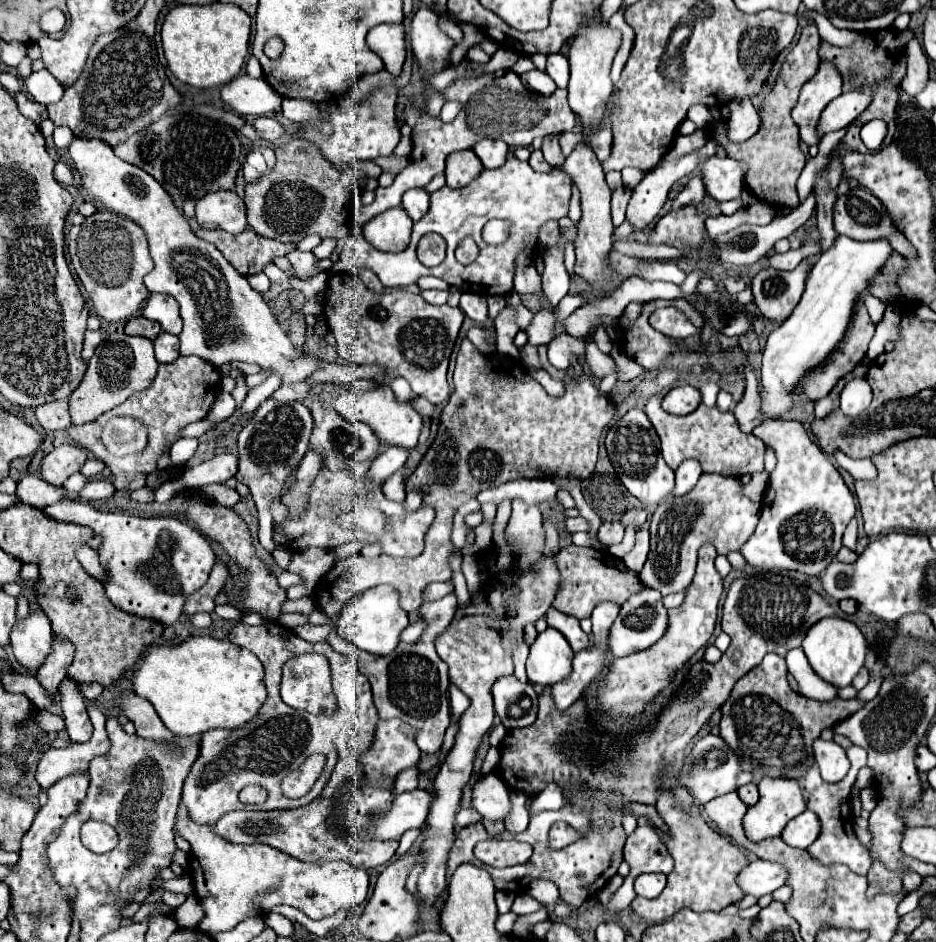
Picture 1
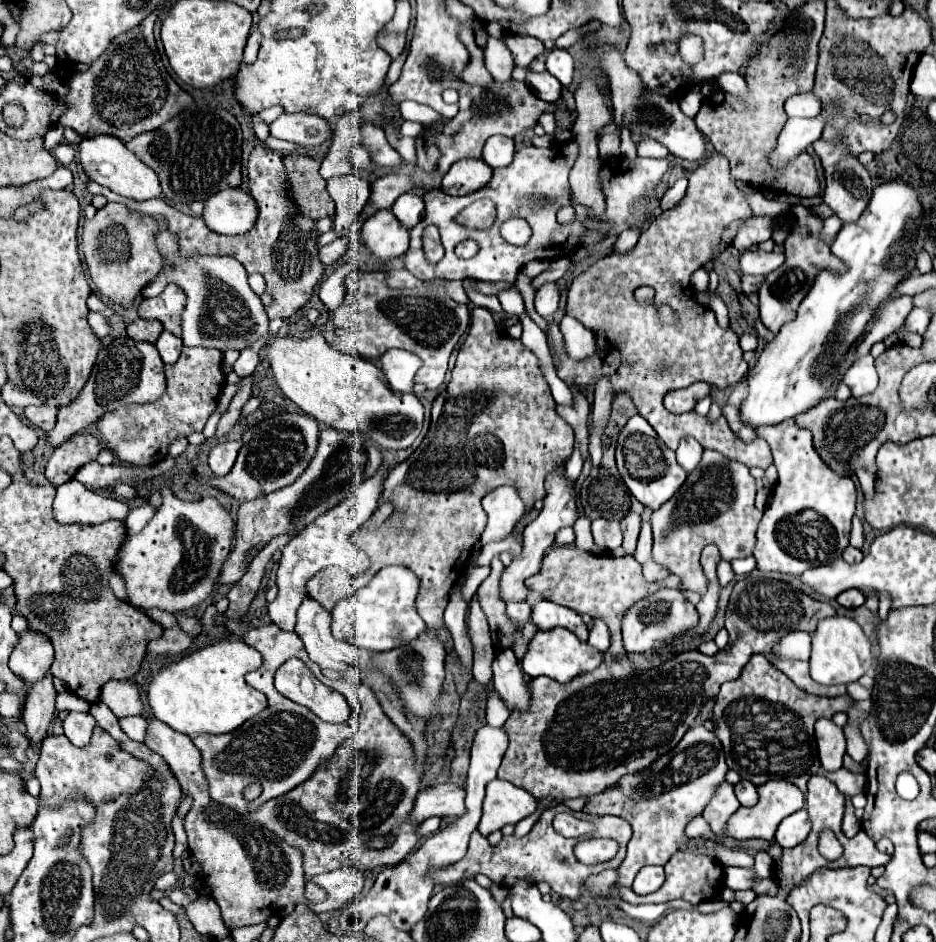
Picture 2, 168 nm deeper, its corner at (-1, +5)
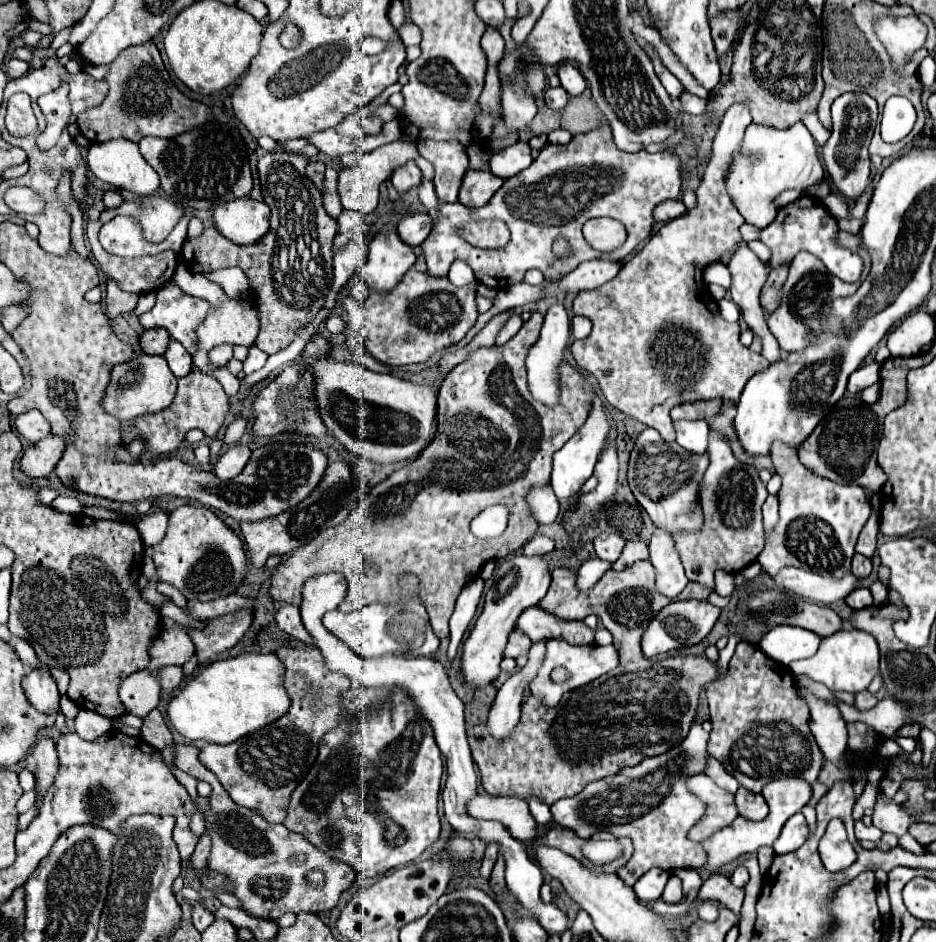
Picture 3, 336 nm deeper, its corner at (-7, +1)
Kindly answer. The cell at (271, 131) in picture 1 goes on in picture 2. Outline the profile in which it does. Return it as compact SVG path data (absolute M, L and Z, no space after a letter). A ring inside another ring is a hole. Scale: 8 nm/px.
M282 113L272 125L270 133L276 139L292 141L302 147L322 145L330 139L330 125L326 119L320 119L318 115L306 115L306 113Z

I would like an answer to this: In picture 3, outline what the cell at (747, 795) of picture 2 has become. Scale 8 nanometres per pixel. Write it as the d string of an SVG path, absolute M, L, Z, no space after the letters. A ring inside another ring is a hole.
M740 787L736 791L736 805L738 805L740 815L750 821L762 821L768 815L768 805L766 805L764 797L758 793L752 793L744 787Z

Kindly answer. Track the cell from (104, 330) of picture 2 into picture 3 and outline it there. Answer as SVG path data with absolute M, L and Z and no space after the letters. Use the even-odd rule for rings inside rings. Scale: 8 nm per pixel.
M106 281L106 317L114 321L126 311L134 311L138 303L138 294L126 293L118 289L112 281Z

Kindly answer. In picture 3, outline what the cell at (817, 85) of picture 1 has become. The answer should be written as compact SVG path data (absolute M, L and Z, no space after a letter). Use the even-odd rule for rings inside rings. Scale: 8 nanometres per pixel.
M808 113L808 115L804 115L804 117L802 117L802 123L808 127L808 131L812 133L812 137L816 139L816 143L818 143L820 147L828 141L830 131L824 129L824 125L820 123L820 119L818 119L816 113Z

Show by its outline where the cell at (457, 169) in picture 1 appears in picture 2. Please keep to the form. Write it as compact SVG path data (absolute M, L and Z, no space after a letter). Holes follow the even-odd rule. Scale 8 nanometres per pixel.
M462 159L456 161L442 179L442 191L454 197L470 195L482 189L492 177L492 167L482 159Z

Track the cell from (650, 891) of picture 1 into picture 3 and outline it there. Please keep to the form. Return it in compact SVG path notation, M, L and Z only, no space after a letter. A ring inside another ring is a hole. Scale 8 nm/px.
M650 869L648 873L644 873L640 877L640 881L636 881L634 885L634 891L636 891L636 897L644 903L650 903L650 901L656 901L662 897L662 891L666 887L670 879L670 871L664 871L664 869Z

